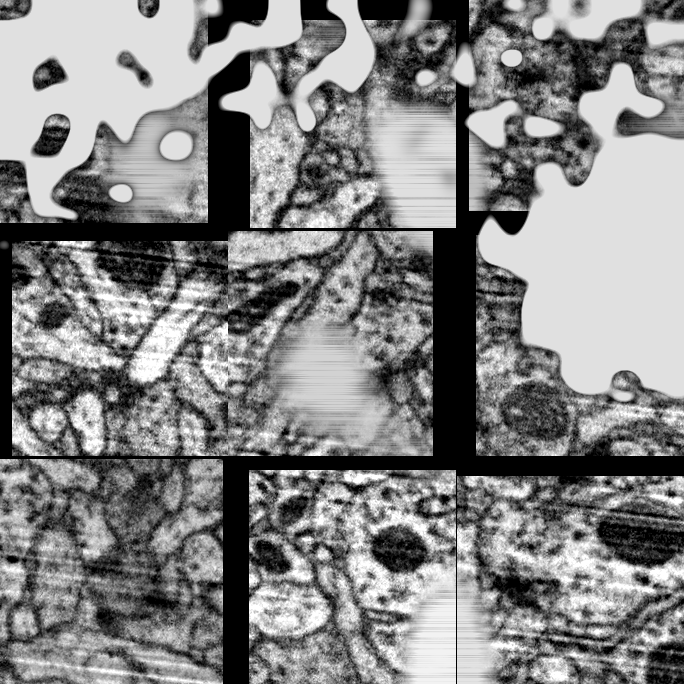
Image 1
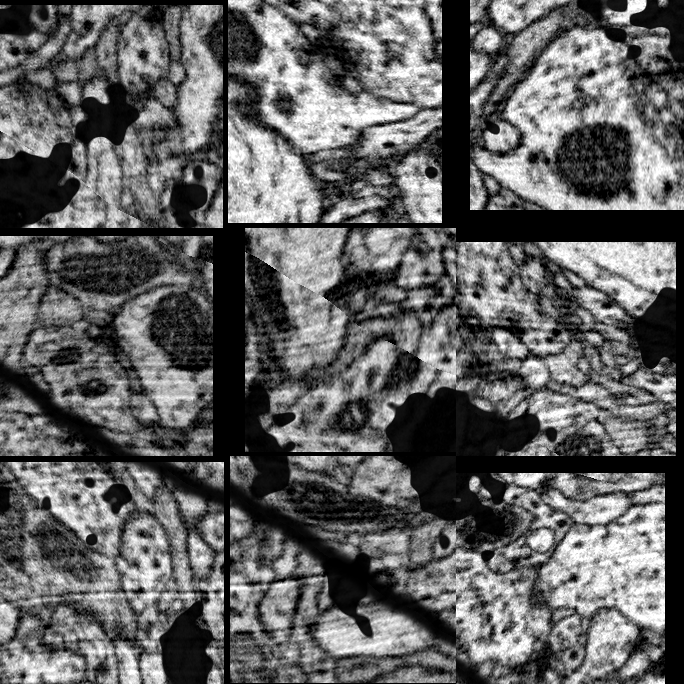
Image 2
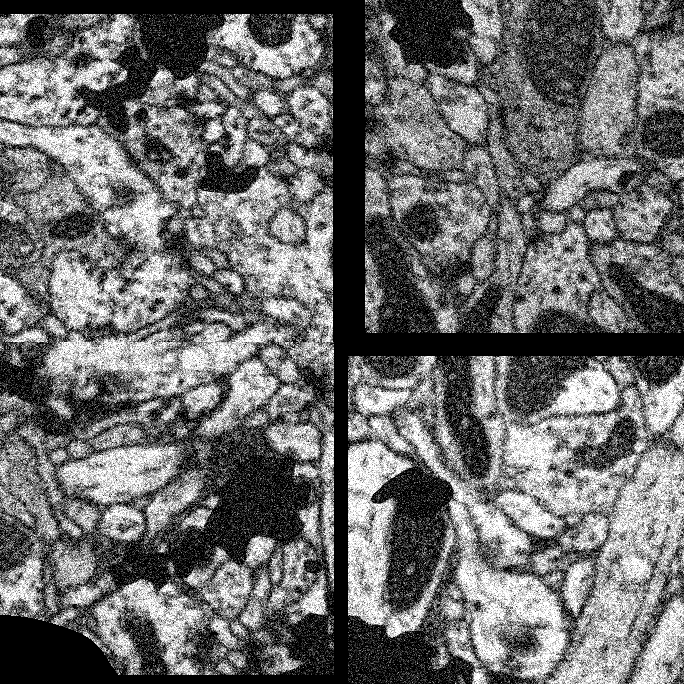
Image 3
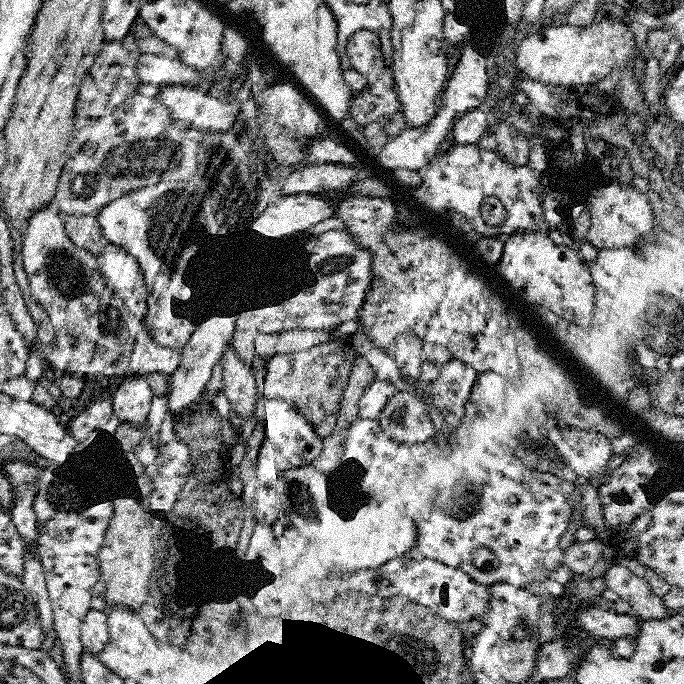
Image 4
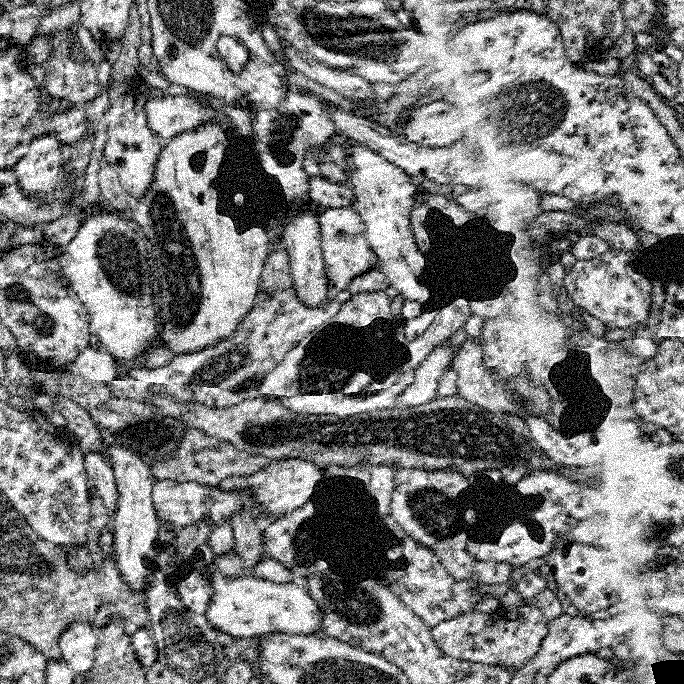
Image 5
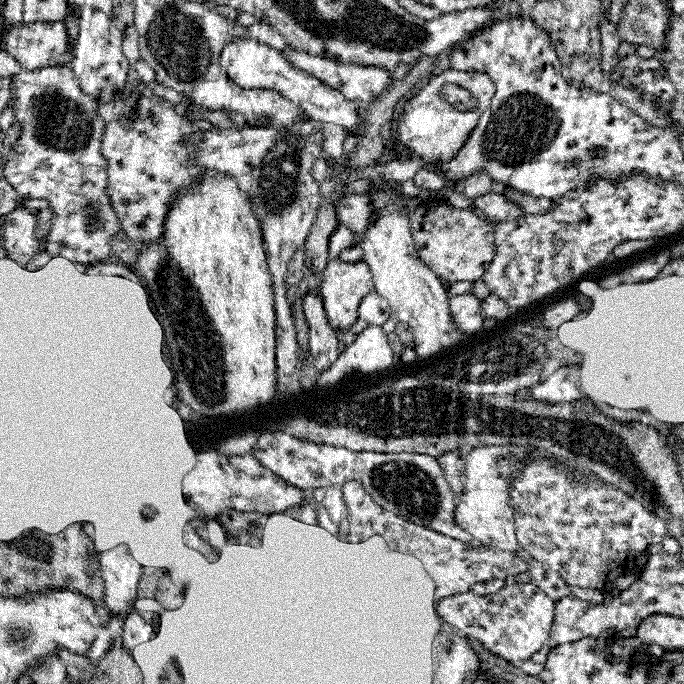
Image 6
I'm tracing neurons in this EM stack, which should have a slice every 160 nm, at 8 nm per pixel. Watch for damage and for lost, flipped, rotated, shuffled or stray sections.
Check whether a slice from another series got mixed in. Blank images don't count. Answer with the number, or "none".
none

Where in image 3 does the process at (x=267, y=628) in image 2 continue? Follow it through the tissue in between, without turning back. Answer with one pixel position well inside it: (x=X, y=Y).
(x=462, y=106)

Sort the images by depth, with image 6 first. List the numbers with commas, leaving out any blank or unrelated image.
6, 5, 2, 1, 4, 3

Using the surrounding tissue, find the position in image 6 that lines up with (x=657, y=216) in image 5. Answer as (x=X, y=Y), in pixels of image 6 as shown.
(x=667, y=221)

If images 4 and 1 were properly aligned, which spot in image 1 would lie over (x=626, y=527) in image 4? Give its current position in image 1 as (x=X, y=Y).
(x=542, y=569)

